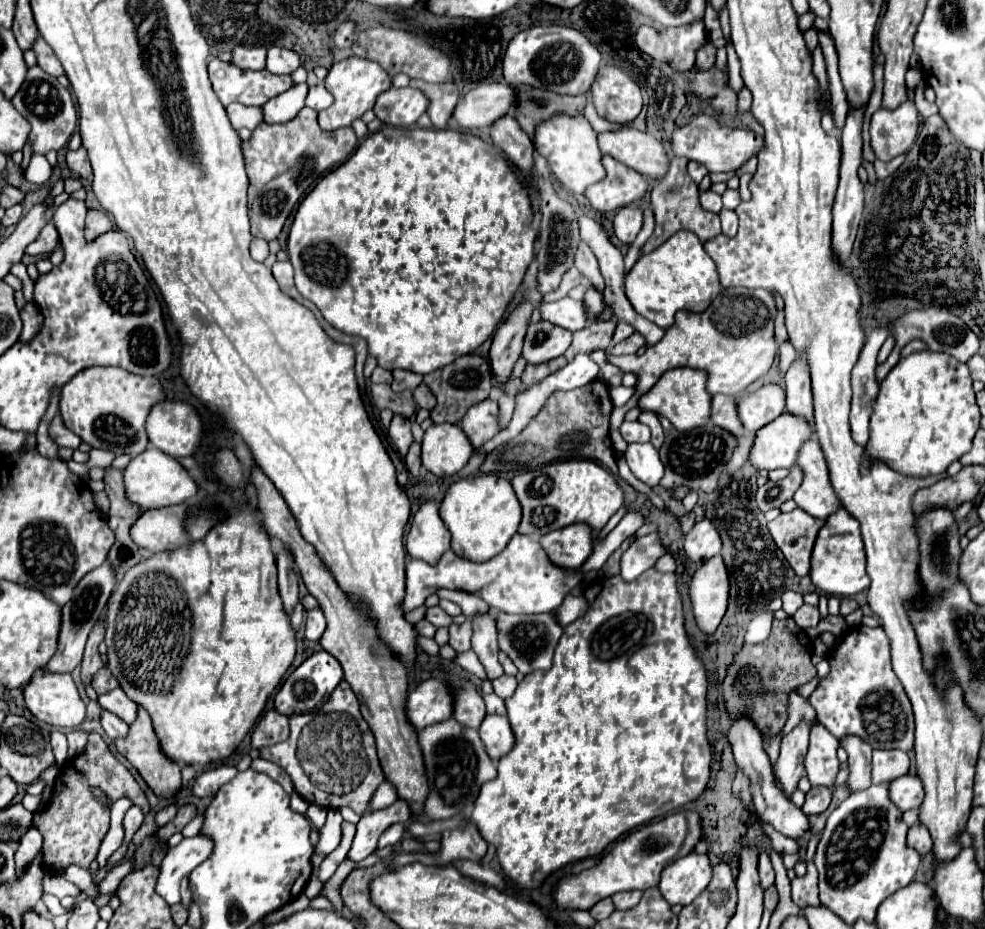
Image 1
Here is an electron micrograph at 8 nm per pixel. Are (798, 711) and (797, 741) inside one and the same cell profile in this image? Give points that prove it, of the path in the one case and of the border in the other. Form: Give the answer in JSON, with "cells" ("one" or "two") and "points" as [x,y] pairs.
{"cells":"two","points":[[781,739],[791,733],[799,723],[807,722],[810,724]]}

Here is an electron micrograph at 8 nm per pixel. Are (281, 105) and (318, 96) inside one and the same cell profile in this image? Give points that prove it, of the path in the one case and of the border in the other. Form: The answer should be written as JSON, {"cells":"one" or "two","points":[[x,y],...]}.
{"cells":"two","points":[[306,106],[305,101],[308,95],[308,90],[310,88]]}

